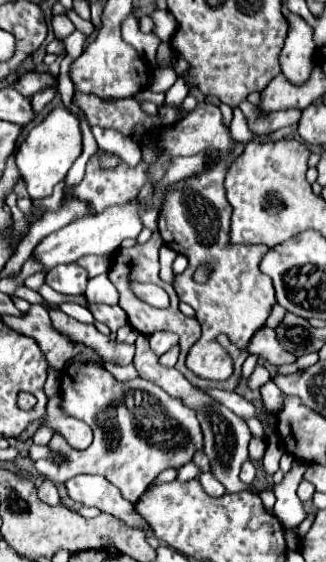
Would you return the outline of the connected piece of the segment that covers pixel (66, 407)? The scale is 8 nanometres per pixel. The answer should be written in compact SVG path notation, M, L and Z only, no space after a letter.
M76 361L60 371L60 397L62 411L88 423L94 431L94 441L88 449L78 451L70 447L60 433L54 433L48 447L64 453L68 463L62 467L44 459L34 463L36 471L44 475L44 483L38 487L38 497L48 505L58 505L56 483L64 483L78 473L104 475L122 491L122 497L136 503L160 471L182 467L192 461L198 449L202 449L202 429L198 425L196 411L186 407L182 399L168 395L152 381L138 377L134 381L120 383L100 363Z

